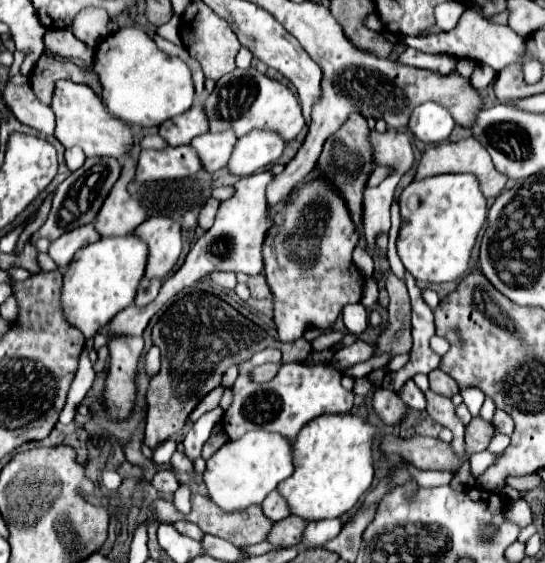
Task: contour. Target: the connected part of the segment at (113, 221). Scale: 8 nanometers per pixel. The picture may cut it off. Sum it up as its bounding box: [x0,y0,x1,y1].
[95,179,147,237]

